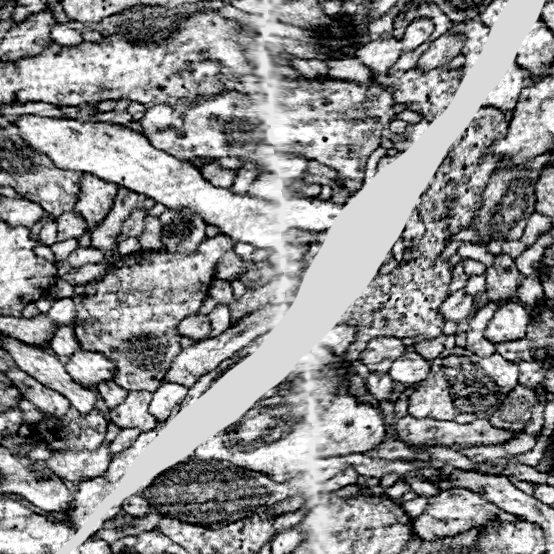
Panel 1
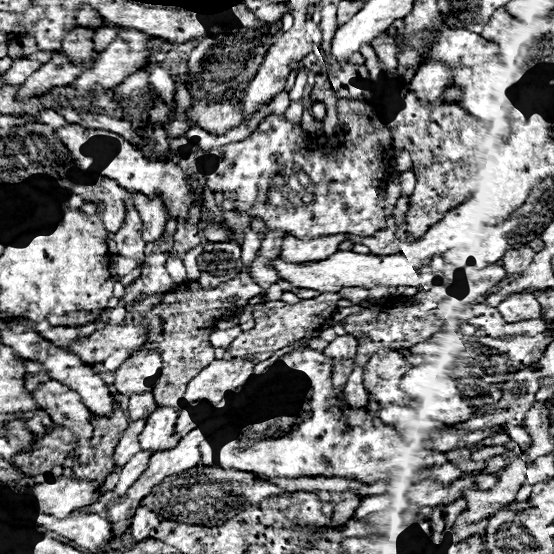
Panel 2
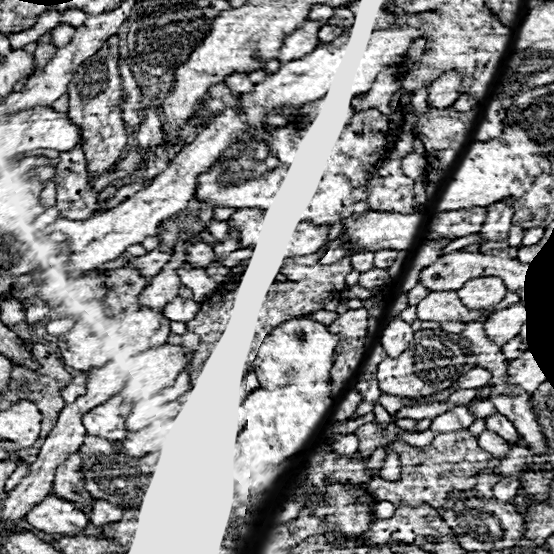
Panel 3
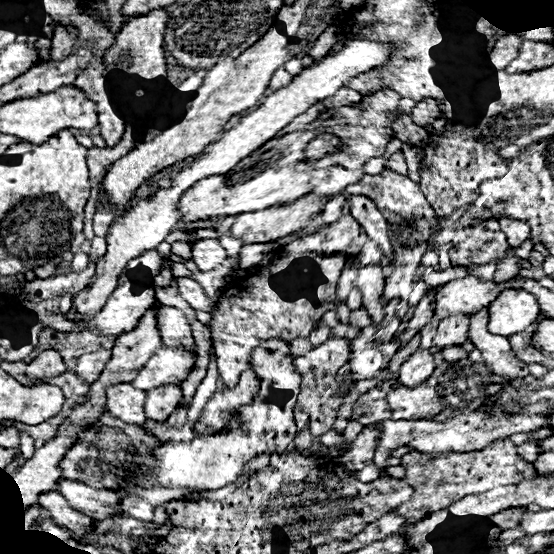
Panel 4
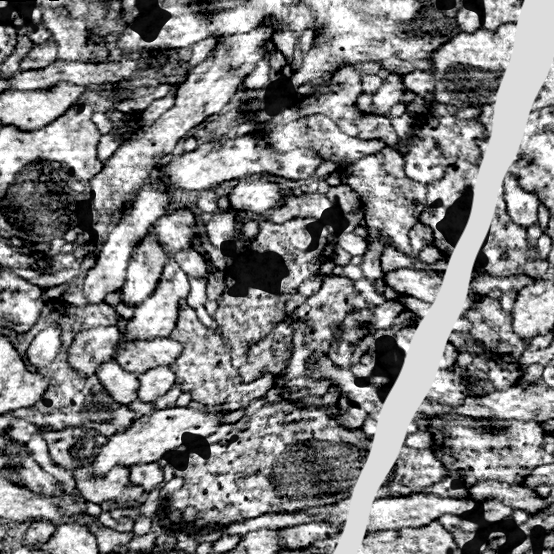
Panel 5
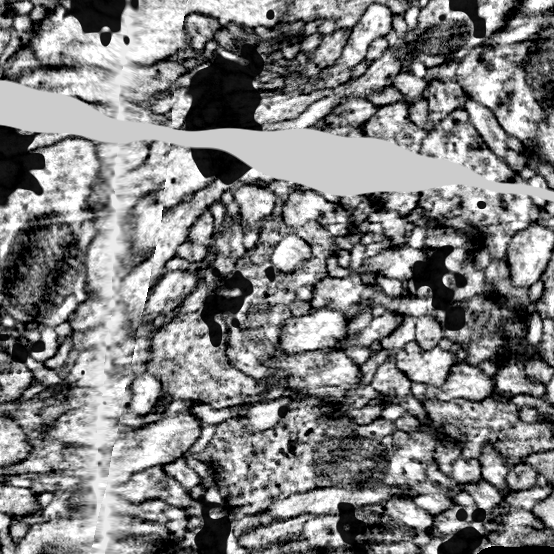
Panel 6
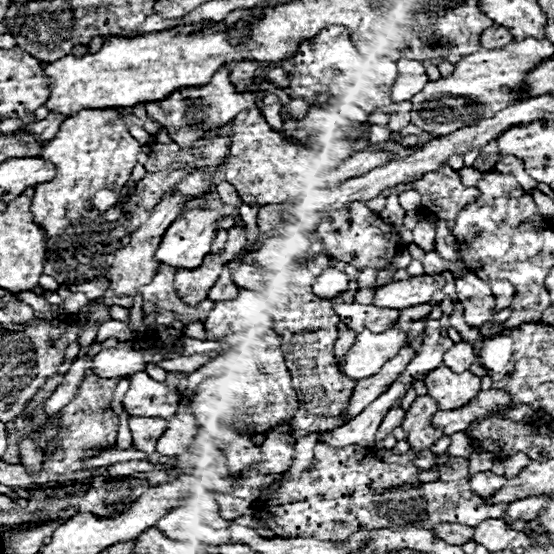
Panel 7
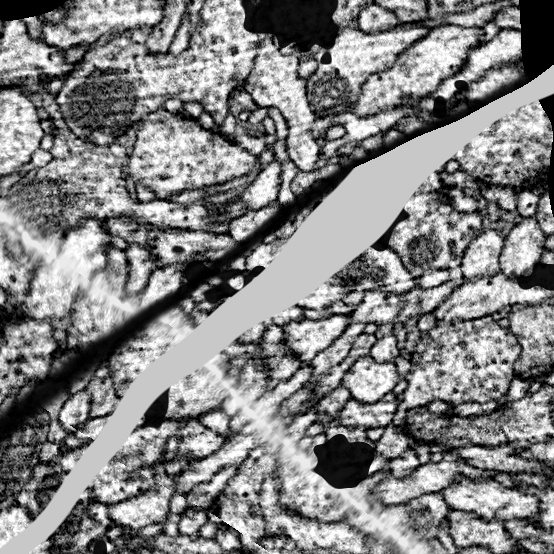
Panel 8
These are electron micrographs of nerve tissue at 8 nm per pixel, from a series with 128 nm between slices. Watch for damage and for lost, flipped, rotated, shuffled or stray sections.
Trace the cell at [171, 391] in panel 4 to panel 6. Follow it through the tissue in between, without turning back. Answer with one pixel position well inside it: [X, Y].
[147, 389]

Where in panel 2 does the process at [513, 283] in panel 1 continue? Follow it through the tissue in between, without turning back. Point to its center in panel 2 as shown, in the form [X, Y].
[516, 260]

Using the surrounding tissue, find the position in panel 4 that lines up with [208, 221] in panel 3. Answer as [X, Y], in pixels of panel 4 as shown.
[216, 220]

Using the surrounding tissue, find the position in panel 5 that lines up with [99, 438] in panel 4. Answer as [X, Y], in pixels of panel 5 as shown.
[101, 416]

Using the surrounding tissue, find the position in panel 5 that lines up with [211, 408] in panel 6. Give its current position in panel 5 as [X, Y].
[207, 412]

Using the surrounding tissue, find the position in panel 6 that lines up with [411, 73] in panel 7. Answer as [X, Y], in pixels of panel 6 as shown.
[377, 14]

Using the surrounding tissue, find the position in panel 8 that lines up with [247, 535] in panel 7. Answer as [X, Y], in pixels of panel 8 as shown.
[202, 546]

